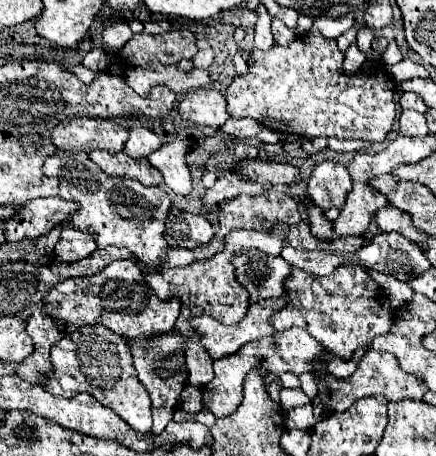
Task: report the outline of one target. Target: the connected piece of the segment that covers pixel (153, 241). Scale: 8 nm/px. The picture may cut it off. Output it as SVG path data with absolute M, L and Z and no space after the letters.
M82 152L82 160L74 160L74 166L60 178L60 198L80 204L80 210L72 216L70 224L94 236L98 248L128 248L134 258L158 272L170 246L164 240L164 220L168 216L168 194L158 186L142 186L138 180L114 178L102 172L88 154Z

